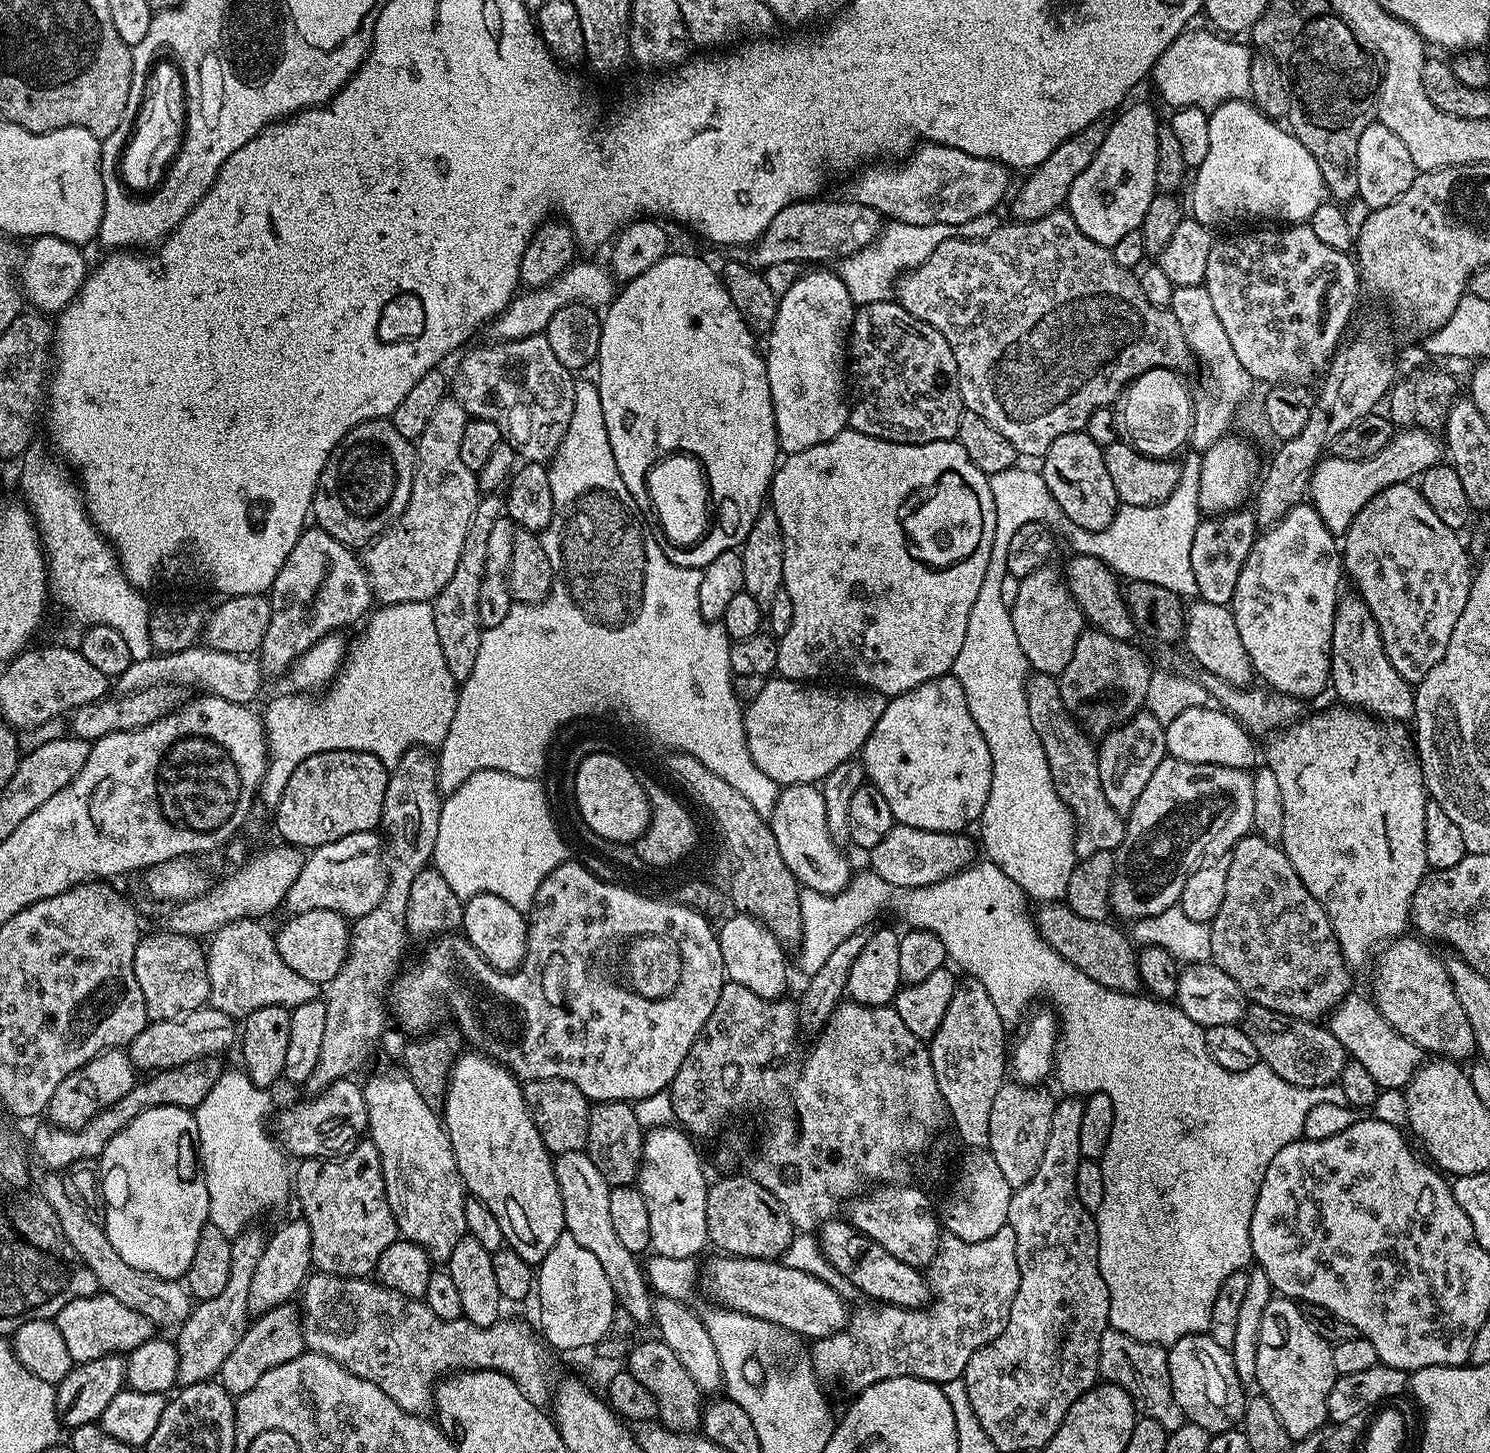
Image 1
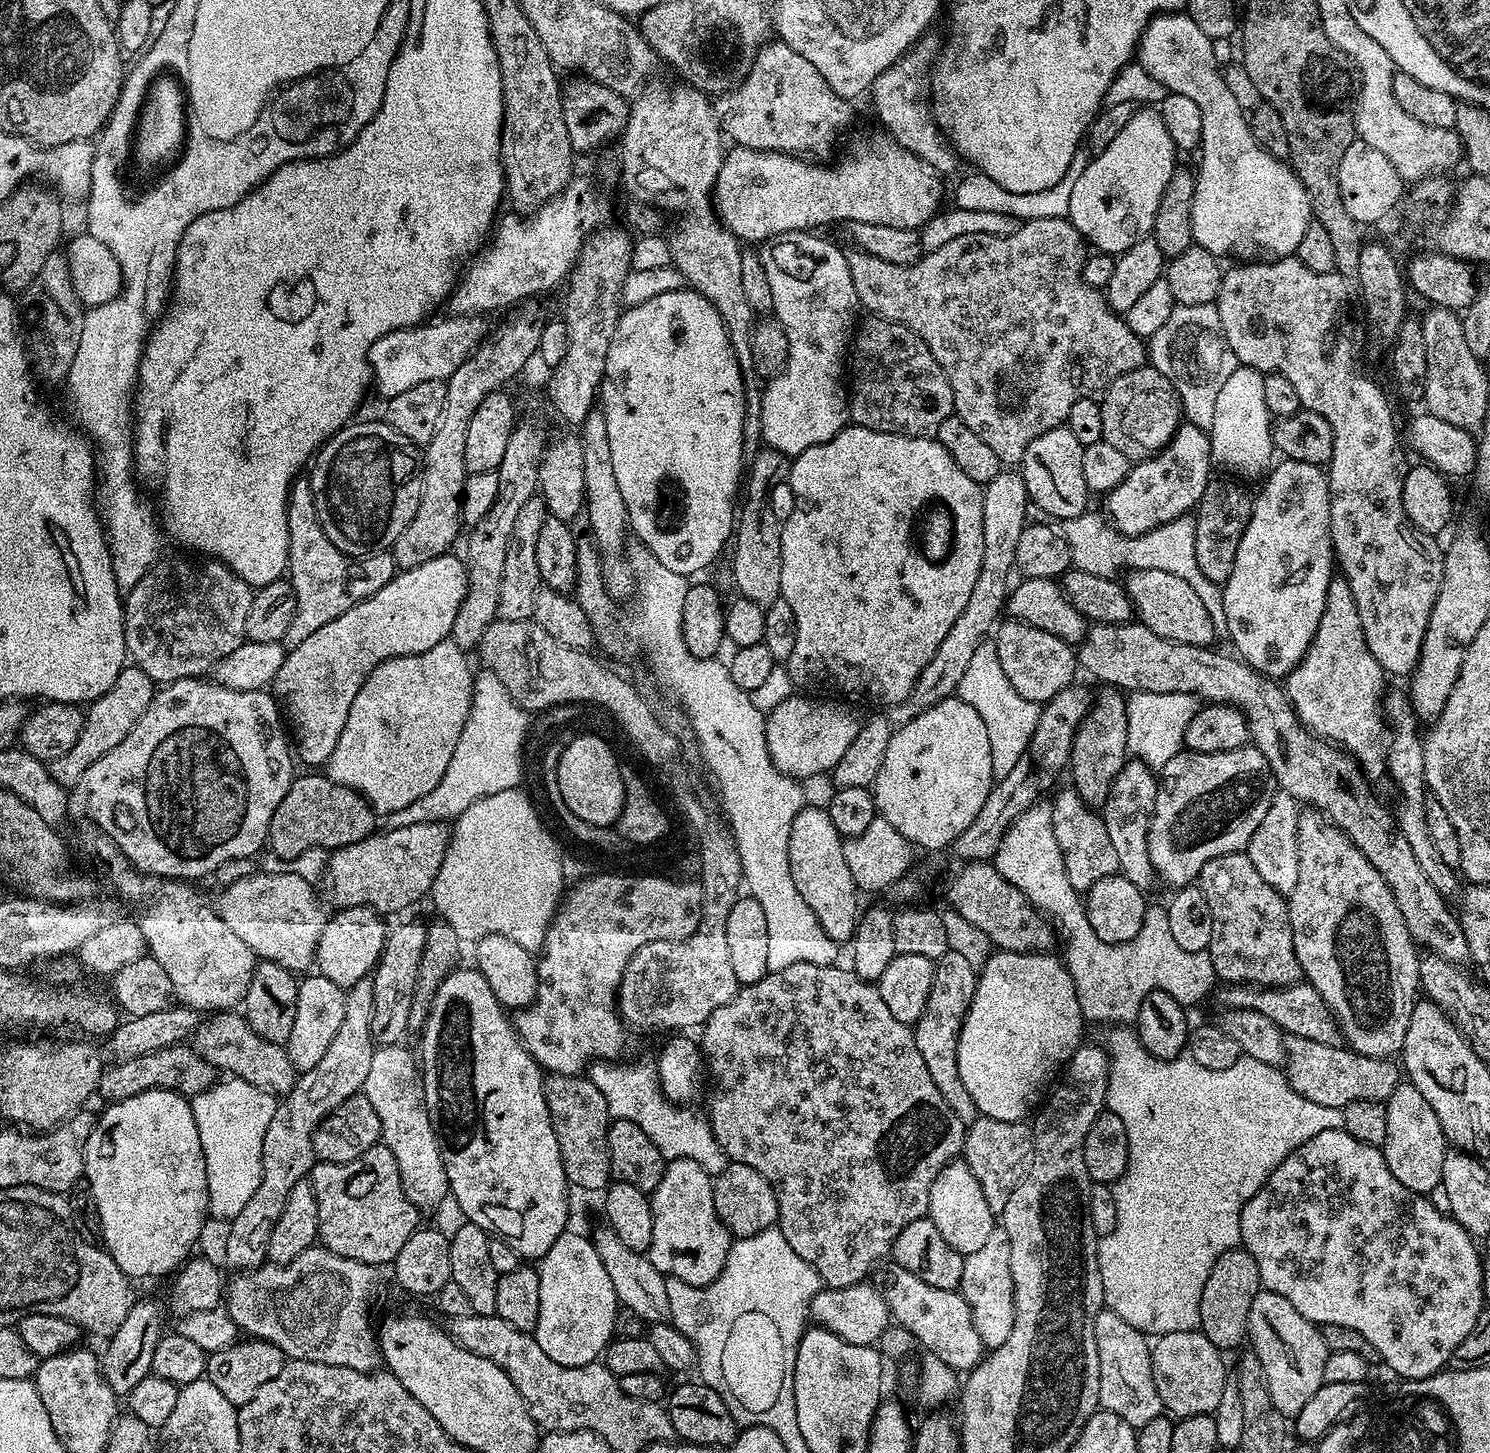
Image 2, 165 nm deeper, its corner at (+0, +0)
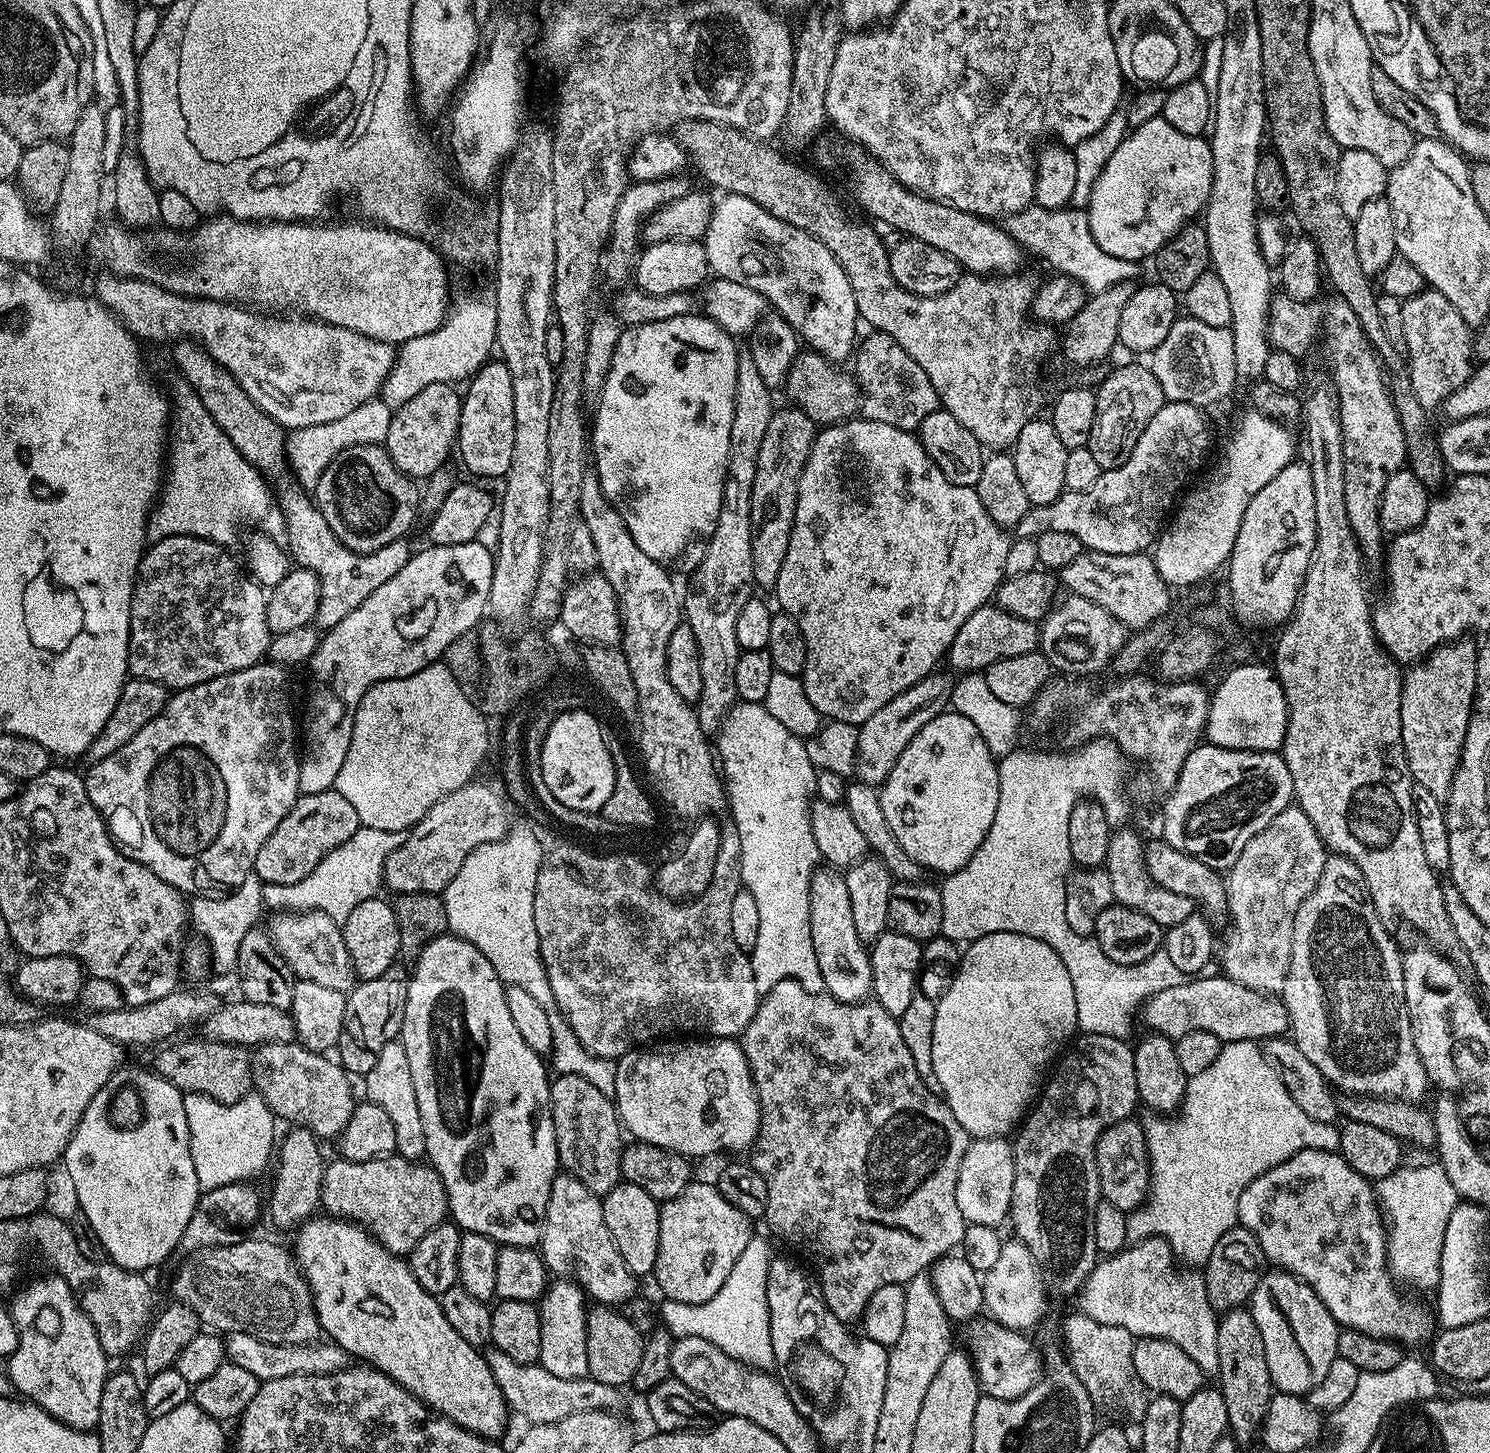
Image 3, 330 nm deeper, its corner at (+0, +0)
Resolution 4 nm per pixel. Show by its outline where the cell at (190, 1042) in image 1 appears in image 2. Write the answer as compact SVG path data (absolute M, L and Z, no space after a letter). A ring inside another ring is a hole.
M225 1010L209 1015L196 1029L190 1044L196 1053L210 1062L212 1068L237 1080L250 1082L250 1086L258 1086L263 1092L287 1094L296 1083L298 1073L292 1067L287 1047L266 1042L266 1038L259 1036L243 1015L235 1011Z

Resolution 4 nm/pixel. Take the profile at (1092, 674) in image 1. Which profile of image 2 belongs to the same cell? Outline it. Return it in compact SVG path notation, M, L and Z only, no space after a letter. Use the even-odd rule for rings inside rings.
M1104 686L1095 693L1092 708L1084 716L1073 736L1073 748L1069 755L1067 767L1072 772L1071 787L1090 808L1103 809L1110 794L1110 786L1122 770L1125 760L1129 759L1128 722L1126 708L1128 701L1123 691L1111 686Z

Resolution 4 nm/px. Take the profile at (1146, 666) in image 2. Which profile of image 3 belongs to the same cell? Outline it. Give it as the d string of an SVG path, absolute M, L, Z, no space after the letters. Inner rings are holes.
M1068 594L1064 601L1052 608L1039 625L1039 651L1052 663L1053 669L1060 674L1071 674L1076 678L1100 672L1109 667L1112 659L1124 648L1126 629L1110 610L1098 606L1075 594Z

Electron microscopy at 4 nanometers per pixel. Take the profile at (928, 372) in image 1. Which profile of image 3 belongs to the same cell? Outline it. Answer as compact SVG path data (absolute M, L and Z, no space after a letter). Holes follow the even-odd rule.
M875 330L859 341L854 352L854 375L860 387L859 415L865 420L886 422L886 426L898 426L898 430L915 433L940 407L941 402L934 390L934 382L926 378L926 370L890 338L890 334Z

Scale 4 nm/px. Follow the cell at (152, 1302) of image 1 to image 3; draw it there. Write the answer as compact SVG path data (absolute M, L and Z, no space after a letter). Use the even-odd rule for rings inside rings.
M230 1332L223 1337L225 1357L234 1366L242 1366L242 1370L250 1370L254 1378L262 1382L274 1378L286 1378L294 1374L317 1376L318 1374L334 1374L349 1367L350 1357L346 1350L331 1342L313 1342L310 1344L271 1344L257 1336L245 1332Z

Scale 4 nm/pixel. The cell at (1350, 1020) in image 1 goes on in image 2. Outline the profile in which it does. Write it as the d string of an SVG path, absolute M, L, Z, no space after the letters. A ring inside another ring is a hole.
M1307 982L1288 984L1285 988L1258 988L1234 984L1225 987L1220 1000L1225 1009L1241 1008L1242 1010L1254 1010L1258 1014L1266 1014L1270 1022L1274 1022L1282 1033L1289 1036L1301 1036L1302 1038L1314 1038L1314 1042L1323 1044L1340 1044L1342 1037L1340 1026L1335 1016L1326 1006L1326 1002L1314 990L1314 986Z

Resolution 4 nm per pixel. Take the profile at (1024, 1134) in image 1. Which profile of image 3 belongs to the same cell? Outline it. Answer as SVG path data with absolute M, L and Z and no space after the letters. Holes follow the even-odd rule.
M995 1136L985 1140L973 1139L968 1145L966 1154L960 1163L958 1172L958 1186L956 1197L958 1198L958 1210L962 1210L962 1218L965 1225L978 1227L992 1227L999 1229L1000 1223L1009 1219L1012 1210L1012 1187L1014 1186L1014 1174L1016 1173L1016 1159L1012 1153L1012 1144L1005 1137Z

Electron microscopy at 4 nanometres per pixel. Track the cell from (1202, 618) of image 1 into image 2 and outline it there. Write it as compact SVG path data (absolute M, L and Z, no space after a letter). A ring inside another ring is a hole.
M1134 569L1127 573L1122 585L1128 593L1132 611L1138 617L1139 623L1144 624L1154 634L1175 644L1189 644L1199 648L1209 647L1212 639L1218 636L1218 629L1211 621L1210 613L1202 606L1202 599L1197 591L1182 578L1169 571Z

